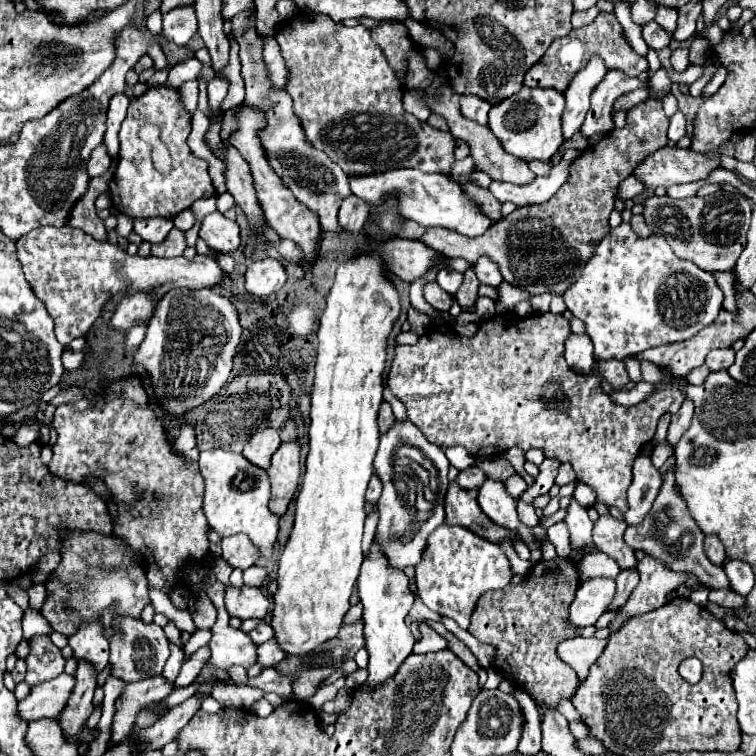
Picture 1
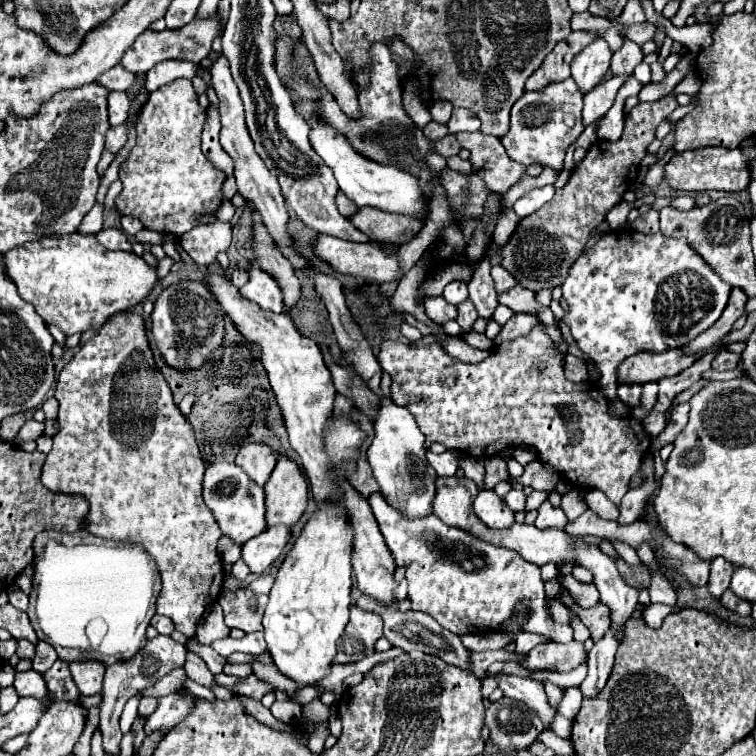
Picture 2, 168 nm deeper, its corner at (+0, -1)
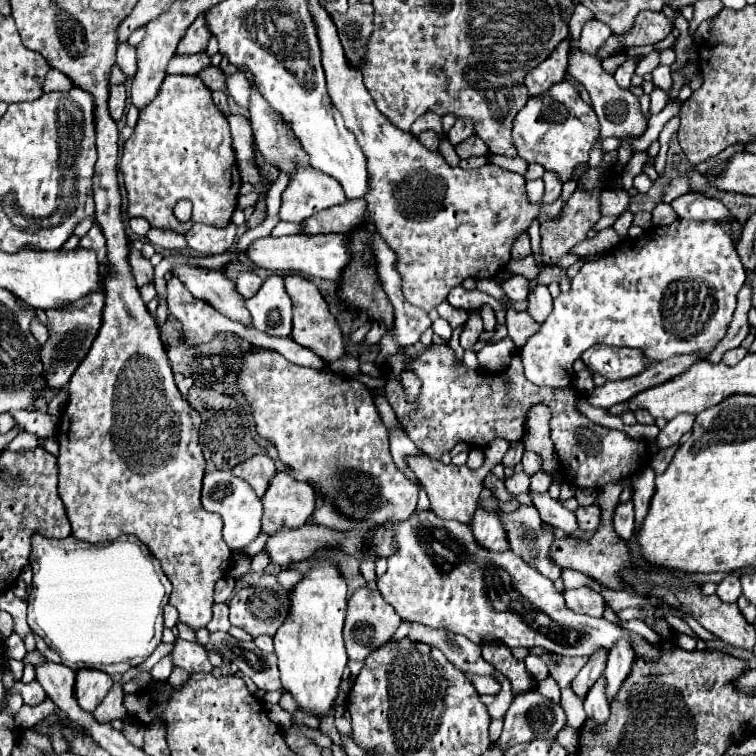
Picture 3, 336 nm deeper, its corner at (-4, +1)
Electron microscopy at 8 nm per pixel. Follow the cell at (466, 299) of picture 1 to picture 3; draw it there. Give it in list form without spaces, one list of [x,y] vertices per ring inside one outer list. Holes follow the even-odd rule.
[[[471,311],[471,313],[469,313],[467,323],[463,325],[463,331],[461,331],[461,339],[459,339],[461,347],[463,347],[463,349],[473,347],[473,345],[477,343],[477,339],[479,339],[481,331],[483,331],[483,321],[481,321],[481,315],[479,315],[479,313],[475,313],[475,311]]]

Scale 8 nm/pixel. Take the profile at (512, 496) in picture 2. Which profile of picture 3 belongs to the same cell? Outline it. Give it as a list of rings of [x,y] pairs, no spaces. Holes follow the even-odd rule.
[[[513,473],[505,479],[505,489],[511,497],[517,497],[521,493],[529,491],[529,475],[527,473]]]

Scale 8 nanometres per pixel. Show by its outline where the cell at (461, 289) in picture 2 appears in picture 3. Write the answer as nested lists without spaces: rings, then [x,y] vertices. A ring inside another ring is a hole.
[[[459,285],[459,287],[453,287],[453,289],[451,289],[447,301],[449,301],[453,307],[457,307],[457,309],[465,309],[465,311],[469,311],[469,309],[477,309],[477,307],[481,307],[483,303],[490,304],[491,307],[493,307],[495,316],[498,320],[496,321],[497,332],[488,343],[496,343],[507,337],[506,311],[501,307],[499,301],[491,297],[491,295],[481,293],[481,291],[477,291],[477,289],[469,291],[469,289],[463,289],[463,287]]]

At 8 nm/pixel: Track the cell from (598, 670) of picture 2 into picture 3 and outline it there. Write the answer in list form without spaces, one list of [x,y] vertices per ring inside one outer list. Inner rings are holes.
[[[603,677],[595,681],[595,685],[591,687],[591,693],[587,693],[583,703],[585,703],[587,717],[593,717],[597,723],[607,721],[609,703],[607,703],[607,685],[603,685]]]

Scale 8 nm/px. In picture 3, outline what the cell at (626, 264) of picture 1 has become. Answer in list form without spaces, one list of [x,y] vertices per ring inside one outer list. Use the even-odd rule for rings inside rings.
[[[677,219],[671,225],[647,229],[637,239],[623,239],[595,261],[583,263],[571,281],[571,291],[560,293],[553,300],[553,313],[545,319],[539,333],[519,349],[525,377],[533,385],[567,387],[571,383],[573,361],[593,345],[637,347],[655,361],[665,361],[673,355],[693,353],[703,349],[703,357],[723,339],[735,297],[745,281],[745,269],[727,233],[715,221],[685,221]]]

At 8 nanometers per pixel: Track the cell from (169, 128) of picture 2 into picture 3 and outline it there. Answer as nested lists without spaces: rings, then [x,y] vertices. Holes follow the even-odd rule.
[[[167,75],[157,99],[139,113],[137,127],[129,141],[123,145],[121,173],[127,189],[127,215],[143,217],[151,227],[171,229],[175,233],[187,233],[195,223],[205,223],[213,227],[225,227],[237,207],[237,195],[241,187],[239,169],[235,163],[235,153],[231,149],[231,133],[227,117],[215,107],[211,91],[203,85],[199,77],[191,75]],[[189,199],[193,203],[193,213],[189,221],[179,221],[173,215],[177,201]]]

